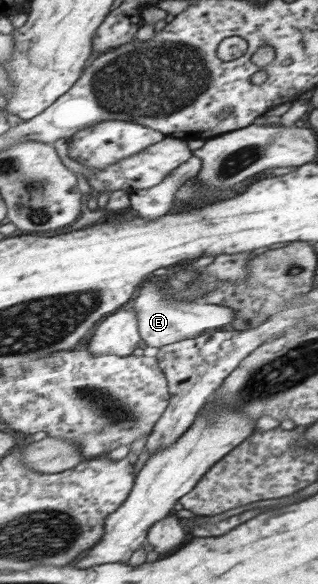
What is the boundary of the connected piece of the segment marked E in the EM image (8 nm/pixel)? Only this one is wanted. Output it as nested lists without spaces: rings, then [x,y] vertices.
[[[146,280],[137,291],[137,299],[133,299],[131,307],[137,313],[137,327],[141,345],[147,347],[163,347],[180,339],[191,339],[203,331],[226,328],[233,316],[225,306],[215,306],[203,301],[183,301],[183,299],[167,299],[155,281]]]

